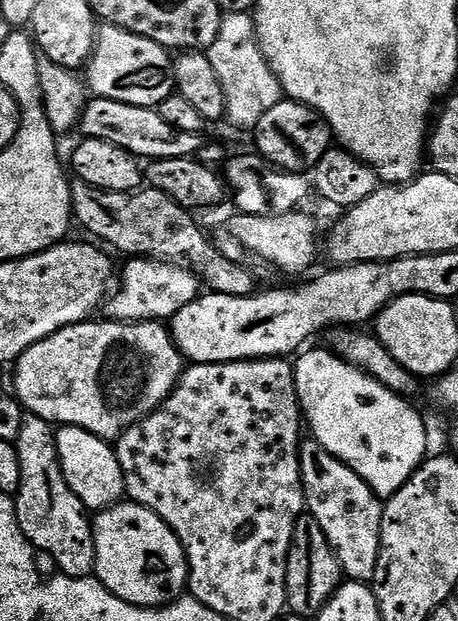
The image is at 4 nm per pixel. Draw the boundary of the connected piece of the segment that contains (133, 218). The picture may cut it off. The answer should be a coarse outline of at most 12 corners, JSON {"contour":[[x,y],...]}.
{"contour":[[71,183],[72,216],[124,256],[192,271],[211,293],[251,298],[226,260],[166,192]]}

